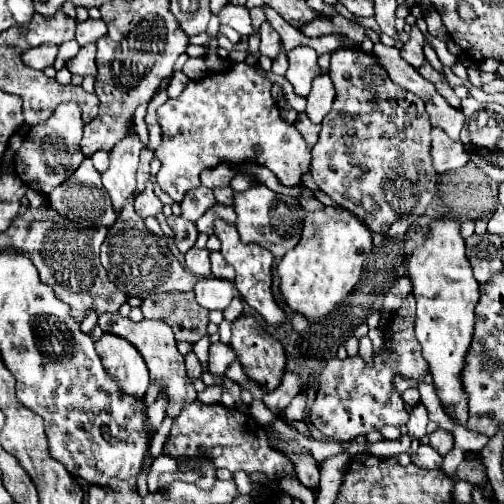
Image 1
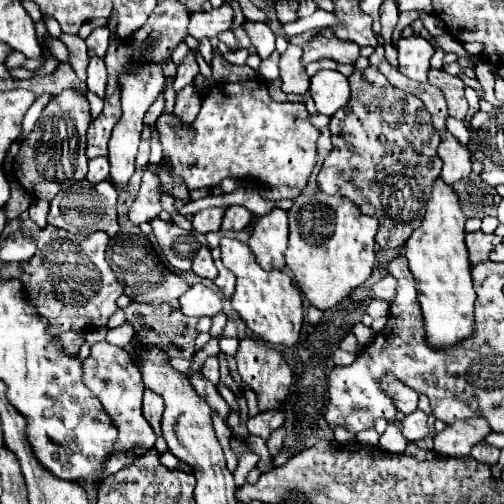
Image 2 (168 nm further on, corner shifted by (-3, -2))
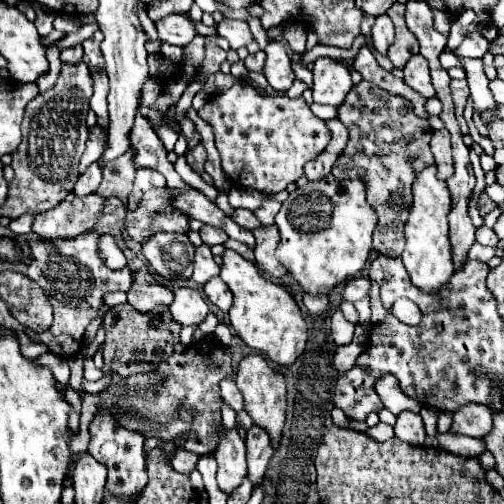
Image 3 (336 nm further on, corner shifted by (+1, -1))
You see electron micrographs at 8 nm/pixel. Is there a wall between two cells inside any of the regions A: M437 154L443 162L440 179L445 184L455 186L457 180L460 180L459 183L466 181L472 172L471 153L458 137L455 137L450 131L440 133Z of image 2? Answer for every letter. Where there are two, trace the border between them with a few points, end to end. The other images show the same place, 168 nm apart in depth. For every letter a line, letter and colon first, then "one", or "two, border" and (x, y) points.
A: one

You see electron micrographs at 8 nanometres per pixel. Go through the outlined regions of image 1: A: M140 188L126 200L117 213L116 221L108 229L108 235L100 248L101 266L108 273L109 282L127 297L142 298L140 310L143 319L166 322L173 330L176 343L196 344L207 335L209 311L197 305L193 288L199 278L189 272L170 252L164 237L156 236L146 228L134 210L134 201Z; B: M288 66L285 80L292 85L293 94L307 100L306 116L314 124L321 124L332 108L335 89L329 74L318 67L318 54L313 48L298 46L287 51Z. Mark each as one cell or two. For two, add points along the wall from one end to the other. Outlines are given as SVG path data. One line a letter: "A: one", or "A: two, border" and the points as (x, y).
A: two, border (192, 291), (172, 290), (156, 292), (149, 293), (142, 298)
B: two, border (322, 73), (311, 82), (310, 88), (304, 96)

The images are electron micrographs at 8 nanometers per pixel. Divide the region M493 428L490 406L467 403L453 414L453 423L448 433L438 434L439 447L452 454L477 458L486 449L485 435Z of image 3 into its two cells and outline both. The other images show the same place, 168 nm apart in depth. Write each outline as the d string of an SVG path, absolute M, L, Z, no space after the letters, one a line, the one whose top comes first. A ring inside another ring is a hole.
M467 403L453 414L452 434L468 435L472 438L485 438L493 428L490 406Z
M451 430L448 433L438 434L436 438L439 441L438 448L462 457L477 458L486 449L484 438L472 438L468 437L468 435L452 434Z

